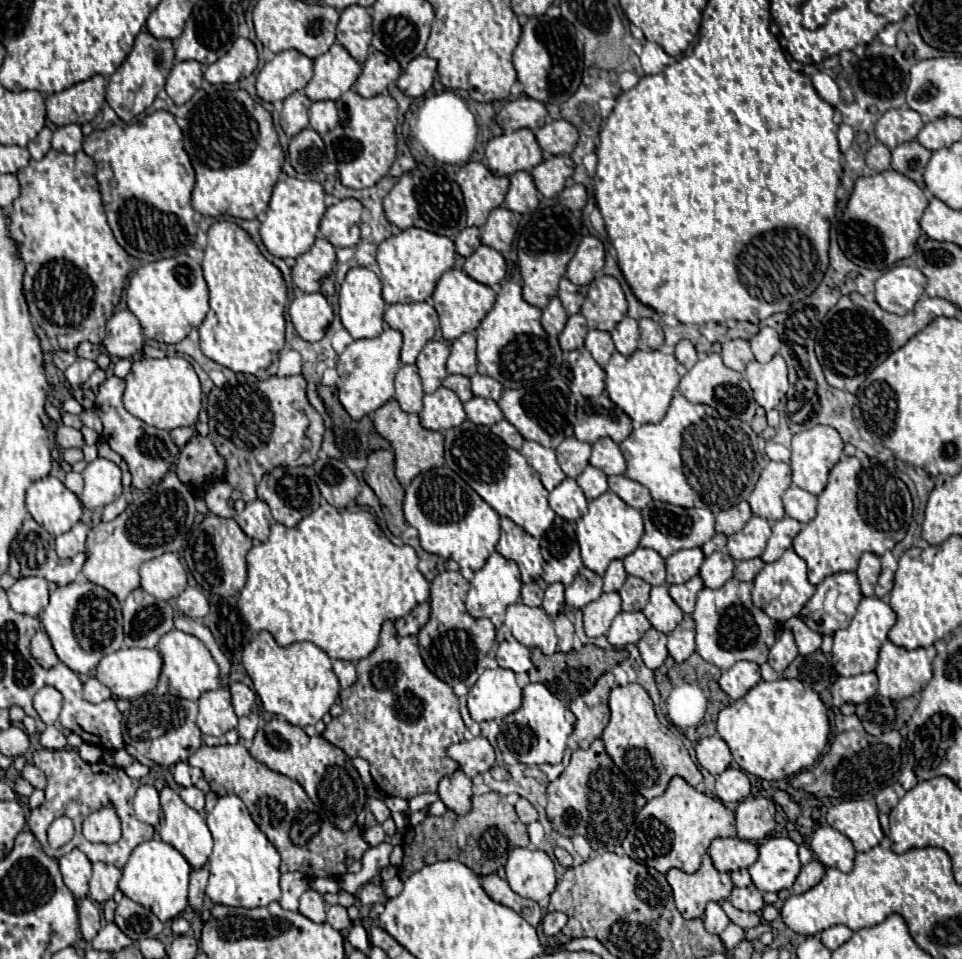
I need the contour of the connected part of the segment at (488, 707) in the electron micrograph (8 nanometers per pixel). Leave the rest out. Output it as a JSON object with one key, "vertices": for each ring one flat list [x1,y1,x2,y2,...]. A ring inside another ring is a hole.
{"vertices":[[487,669,467,695,467,707,473,721,503,719,521,707,521,687,509,669]]}

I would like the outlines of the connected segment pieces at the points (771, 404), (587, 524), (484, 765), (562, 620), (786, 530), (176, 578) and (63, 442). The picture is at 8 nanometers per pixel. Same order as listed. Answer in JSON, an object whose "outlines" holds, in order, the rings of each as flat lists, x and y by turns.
{"outlines":[[[775,355,767,363,751,361,743,375,745,375,745,379,749,381,749,385,753,389,755,401,765,411,775,409,779,405,779,401,785,397,787,389,789,389,787,365,785,365,781,355]],[[607,491,601,497,589,501,589,511,577,521,575,533,577,533,577,543,581,547,583,563,591,571,597,571,597,575,603,577,613,559,625,559,629,553,637,549,639,539,643,535,643,517,637,509,621,501,619,495]],[[475,737,471,741,461,741,457,745,451,745,447,749,447,755,455,759,461,771,465,771,465,775,469,777,489,771,495,763,495,751,489,745,489,741,483,737]],[[565,615,555,617,555,631,559,637,559,649,561,651,571,651,573,649,573,623]],[[783,517,783,519,775,521,771,527,773,527,773,535,771,535,769,543,767,543,765,553,761,555,761,559,763,559,765,563,777,561,777,559,783,555,783,551,791,547,793,537,795,537,795,535,799,533,799,529,801,529,801,523,795,521,795,519,791,519,791,517]],[[165,553,161,557,143,563,139,575,141,575,141,587,149,595,163,601,177,597,187,587,185,569,177,559,177,555,173,553]],[[61,425,55,431,55,441,63,449,69,449,69,447,85,447,83,437,81,437,81,431,77,431,73,427,65,427,65,425]]]}

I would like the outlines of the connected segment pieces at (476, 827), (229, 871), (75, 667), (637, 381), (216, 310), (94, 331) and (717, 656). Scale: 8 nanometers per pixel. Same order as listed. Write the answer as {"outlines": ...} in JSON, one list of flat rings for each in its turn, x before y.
{"outlines":[[[485,793,485,795,473,795,473,807,467,815,457,815,453,811,447,811,441,817,425,817,415,827,409,827,409,831,403,837,403,865,399,867,399,877,409,877,415,871,419,871,425,865,431,865,439,859,455,859,467,865,477,875,491,875,501,865,507,863,509,855,509,839,513,839,513,845,527,847,527,827,519,821,515,807,505,801,499,793]],[[225,795,217,799,217,805,211,813,207,813,207,827,213,835,213,853,209,857,209,883,205,895,217,903,227,907,245,907,255,909,269,905,281,897,280,863,281,857,277,849,265,839,259,827,253,823,245,803,235,795]],[[85,579,73,581,67,587,57,587,51,593,41,623,57,657,79,675,89,675,105,655,121,649,123,645,123,617,119,601,107,589]],[[615,351,605,367,605,387,609,399,639,425,659,423,671,403,673,391,679,385,677,365,675,355,665,355,661,351,635,351,629,357,623,357,619,351]],[[231,221,213,223,211,229,207,231,207,239,209,239,209,243,207,243,201,265,203,265,205,281,209,287,209,307,211,309,199,327,201,351,215,363,219,363,235,373,255,375,259,369,271,367,277,353,285,345,283,309,287,303,287,287,283,281,283,275,273,263,269,263,261,255,257,245,249,237,249,233,243,231,237,223,231,223]],[[51,149,41,161,31,161,17,173,21,195,13,201,9,215,9,237,15,241,21,261,25,263,23,295,27,299,33,321,57,339,63,351,73,351,79,343,91,341,99,345,105,337,105,323,119,305,125,279,131,271,129,255,117,245,101,205,99,185,95,179,95,163,83,151,67,155]],[[729,579,719,589,703,589,697,595,697,605,693,611,695,621,695,651,709,663,717,665,721,671,729,669,735,661,753,661,763,665,769,657,769,641,775,643,775,621,769,619,759,607,751,603,751,583]]]}

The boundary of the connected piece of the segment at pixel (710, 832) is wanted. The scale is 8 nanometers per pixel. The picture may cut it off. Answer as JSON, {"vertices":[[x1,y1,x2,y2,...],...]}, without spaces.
{"vertices":[[673,777,667,791,661,797,647,801,647,805,637,813,635,825,623,839,621,847,625,855,629,855,633,861,645,867,653,867,659,873,667,873,671,867,677,867,685,873,695,873,711,841,717,837,733,835,735,835,733,811,729,811,719,799,699,793,685,779]]}

